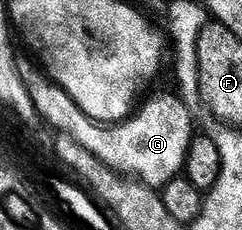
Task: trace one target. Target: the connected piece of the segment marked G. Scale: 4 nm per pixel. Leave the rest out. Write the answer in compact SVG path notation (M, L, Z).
M20 58L18 65L21 79L32 97L37 113L52 132L60 131L58 133L60 136L89 149L93 157L97 157L105 165L122 174L131 177L140 175L145 178L148 186L164 189L171 181L184 174L187 155L196 138L195 119L191 116L194 115L192 108L188 107L178 94L155 95L144 107L142 104L126 121L104 126L90 119L79 108L78 100L58 86L54 78L46 74L43 76L33 60Z

